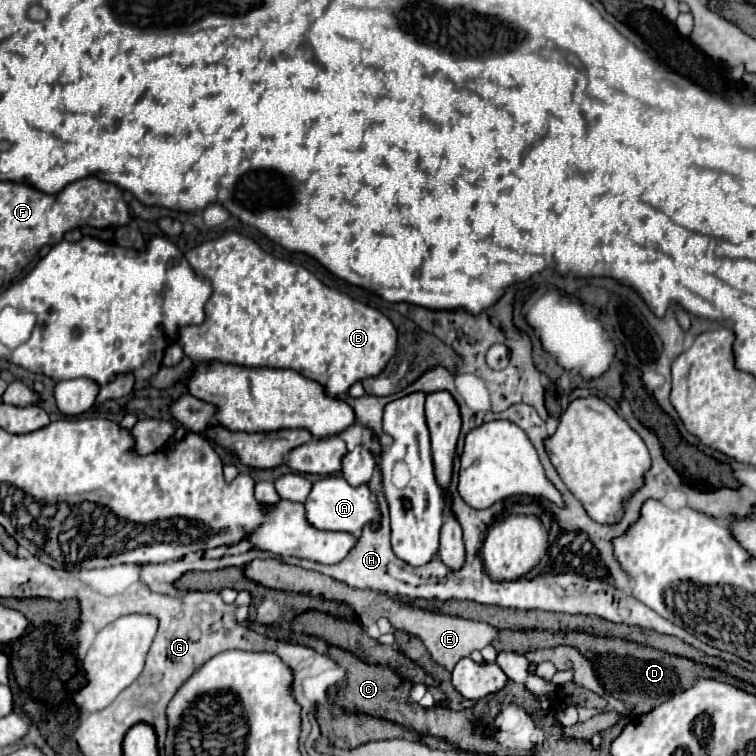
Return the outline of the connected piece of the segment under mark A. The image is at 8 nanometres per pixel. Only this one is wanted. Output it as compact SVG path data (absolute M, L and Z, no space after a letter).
M327 476L313 484L313 490L305 502L307 520L319 530L339 530L339 532L361 532L365 526L371 530L379 530L381 526L381 512L377 500L373 500L371 490L367 484L357 488L343 482L341 476Z

